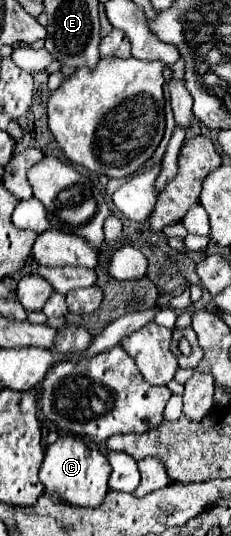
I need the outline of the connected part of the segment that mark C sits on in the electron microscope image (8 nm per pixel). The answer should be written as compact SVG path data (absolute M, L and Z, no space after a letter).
M62 435L56 443L48 445L46 449L44 463L40 467L40 481L46 489L56 491L62 497L62 501L70 505L98 507L108 493L110 473L112 467L98 445L84 441L76 435Z

